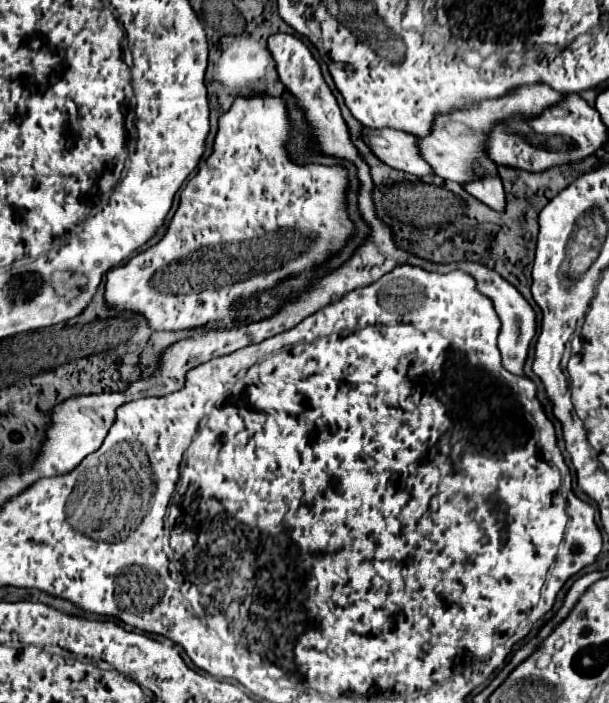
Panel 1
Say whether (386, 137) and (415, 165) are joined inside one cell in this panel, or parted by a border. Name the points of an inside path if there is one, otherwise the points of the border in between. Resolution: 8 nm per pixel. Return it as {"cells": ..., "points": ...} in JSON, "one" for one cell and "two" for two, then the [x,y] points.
{"cells":"one","points":[[405,146]]}

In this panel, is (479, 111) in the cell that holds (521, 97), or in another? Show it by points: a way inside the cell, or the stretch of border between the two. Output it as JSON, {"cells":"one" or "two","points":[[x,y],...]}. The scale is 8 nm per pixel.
{"cells":"one","points":[[500,114]]}

